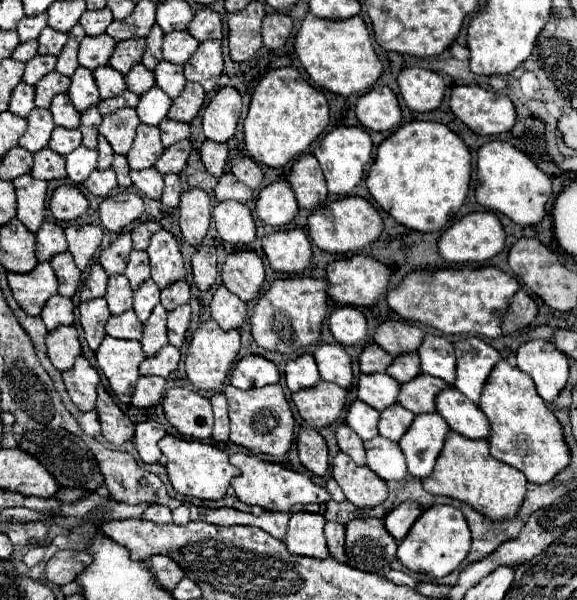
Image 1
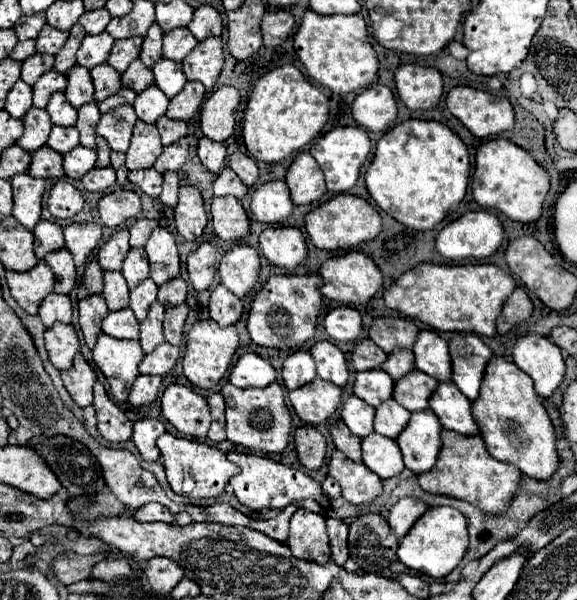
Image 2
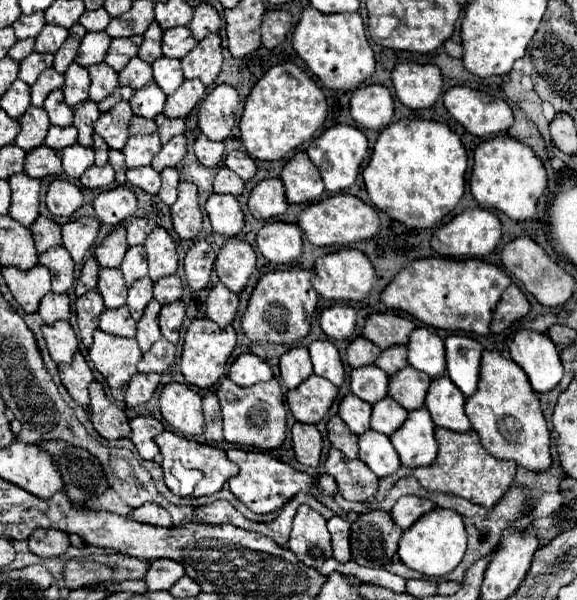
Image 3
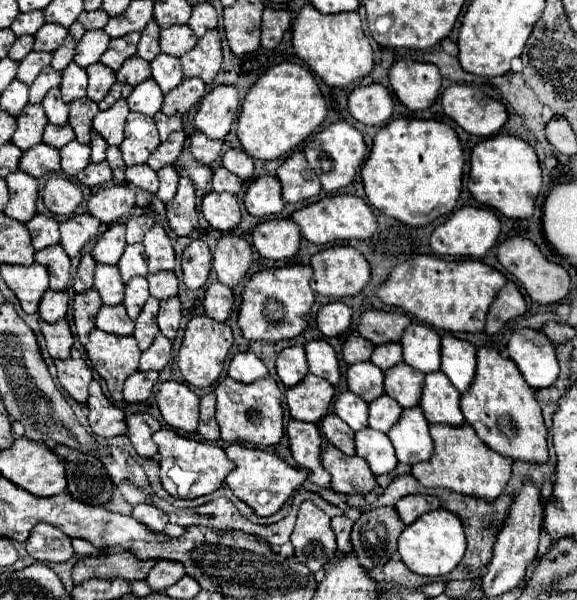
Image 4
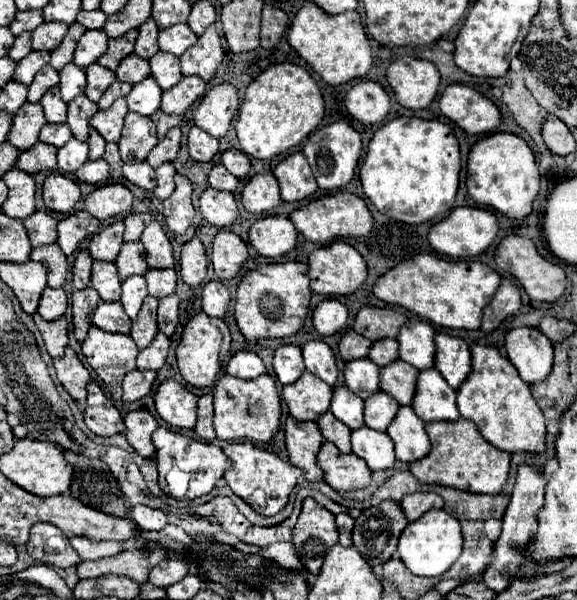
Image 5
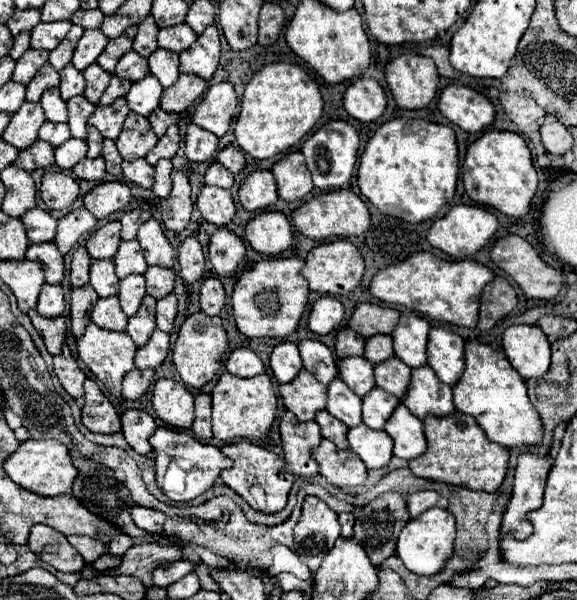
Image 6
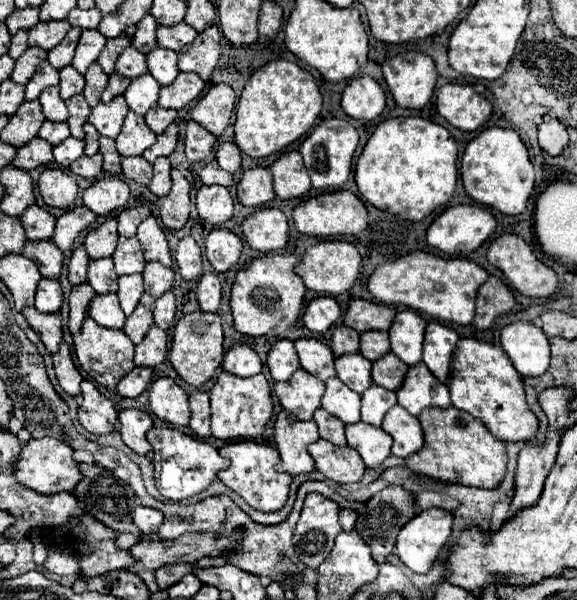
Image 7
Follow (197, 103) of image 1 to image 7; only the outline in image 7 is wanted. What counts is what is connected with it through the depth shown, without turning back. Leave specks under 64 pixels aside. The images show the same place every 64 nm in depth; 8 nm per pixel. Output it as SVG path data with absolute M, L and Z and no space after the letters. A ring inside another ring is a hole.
M180 72L172 84L160 88L158 104L162 108L180 110L188 102L198 98L202 90L204 90L204 80L200 76L196 76L194 72Z

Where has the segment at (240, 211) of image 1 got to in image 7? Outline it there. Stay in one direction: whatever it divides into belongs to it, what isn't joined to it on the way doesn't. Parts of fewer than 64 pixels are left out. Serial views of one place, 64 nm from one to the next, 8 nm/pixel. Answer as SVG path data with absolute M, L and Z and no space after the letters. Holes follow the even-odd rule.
M202 186L196 194L196 208L200 218L214 226L222 226L232 218L234 200L224 186Z

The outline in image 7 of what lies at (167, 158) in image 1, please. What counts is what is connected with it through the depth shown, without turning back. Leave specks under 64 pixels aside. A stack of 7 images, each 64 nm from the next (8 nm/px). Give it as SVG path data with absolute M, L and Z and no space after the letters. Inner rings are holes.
M170 124L162 134L156 136L154 146L150 146L142 156L150 164L154 164L154 160L160 158L160 156L170 156L174 152L174 148L176 148L176 138L178 138L178 126L176 124Z

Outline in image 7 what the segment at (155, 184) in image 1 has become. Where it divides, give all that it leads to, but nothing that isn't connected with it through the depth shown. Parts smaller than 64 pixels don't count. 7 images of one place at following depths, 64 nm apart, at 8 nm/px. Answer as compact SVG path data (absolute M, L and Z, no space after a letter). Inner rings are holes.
M142 156L122 158L122 174L142 186L148 186L152 180L152 166Z

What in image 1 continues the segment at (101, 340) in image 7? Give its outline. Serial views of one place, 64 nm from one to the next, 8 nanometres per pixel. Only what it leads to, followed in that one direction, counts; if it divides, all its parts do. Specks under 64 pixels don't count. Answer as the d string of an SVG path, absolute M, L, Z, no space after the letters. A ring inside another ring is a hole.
M104 336L96 350L96 362L108 378L114 396L122 404L130 404L132 388L140 378L138 366L144 358L146 356L138 340L118 340L112 336Z

